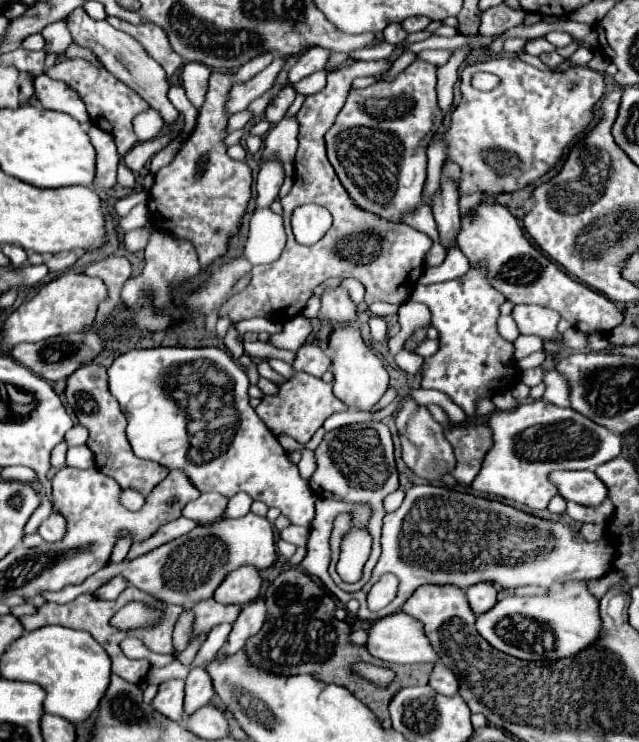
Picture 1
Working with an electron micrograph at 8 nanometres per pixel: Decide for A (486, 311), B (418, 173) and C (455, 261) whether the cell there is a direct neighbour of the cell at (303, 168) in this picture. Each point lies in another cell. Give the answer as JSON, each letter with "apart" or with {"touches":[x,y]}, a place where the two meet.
{"A":{"touches":[412,291]},"B":{"touches":[337,175]},"C":{"touches":[421,274]}}

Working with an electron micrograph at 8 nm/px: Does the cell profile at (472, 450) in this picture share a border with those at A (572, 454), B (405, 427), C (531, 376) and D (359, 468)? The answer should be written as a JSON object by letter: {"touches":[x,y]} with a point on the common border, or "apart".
{"A":{"touches":[484,456]},"B":{"touches":[451,448]},"C":"apart","D":"apart"}

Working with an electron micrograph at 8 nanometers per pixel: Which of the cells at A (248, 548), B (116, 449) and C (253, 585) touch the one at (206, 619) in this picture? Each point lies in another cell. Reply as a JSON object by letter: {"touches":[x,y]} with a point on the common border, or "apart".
{"A":{"touches":[200,602]},"B":"apart","C":{"touches":[225,604]}}

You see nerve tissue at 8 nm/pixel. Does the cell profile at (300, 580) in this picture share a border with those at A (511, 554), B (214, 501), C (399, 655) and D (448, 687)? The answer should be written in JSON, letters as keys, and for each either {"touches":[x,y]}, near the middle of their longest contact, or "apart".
{"A":{"touches":[315,580]},"B":"apart","C":{"touches":[392,662]},"D":{"touches":[429,673]}}

